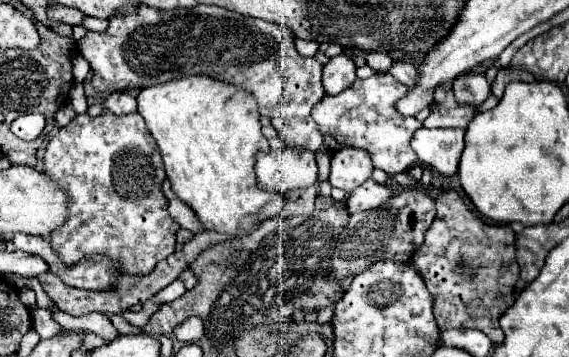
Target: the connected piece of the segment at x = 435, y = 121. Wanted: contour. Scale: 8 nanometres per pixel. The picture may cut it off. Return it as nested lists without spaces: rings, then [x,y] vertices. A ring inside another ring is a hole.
[[[446,81],[434,89],[436,107],[426,117],[426,127],[462,127],[466,129],[472,117],[476,115],[476,107],[466,107],[454,99],[452,81]]]

